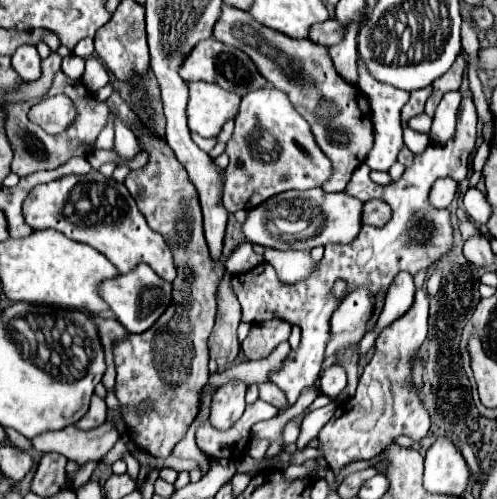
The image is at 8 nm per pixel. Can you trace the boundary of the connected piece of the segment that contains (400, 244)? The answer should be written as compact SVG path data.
M469 96L461 100L455 136L447 140L447 144L429 144L423 154L417 154L413 158L413 164L405 168L403 176L397 182L391 182L387 186L379 186L371 182L369 170L365 164L361 164L353 172L353 178L347 184L345 192L355 198L385 200L393 210L389 224L385 224L383 228L363 228L357 234L357 238L351 240L349 244L327 244L319 270L311 278L297 282L293 286L279 282L273 266L267 262L231 278L231 288L243 308L243 318L241 318L243 322L259 324L265 320L265 316L277 316L301 328L299 348L293 352L293 356L287 356L281 370L271 372L269 376L269 380L285 392L287 408L291 408L301 396L301 392L311 388L319 378L321 364L323 364L323 350L329 338L329 318L333 310L339 306L339 300L331 296L331 288L337 278L349 284L349 292L361 284L369 284L373 288L373 294L377 294L381 288L385 290L389 288L397 272L407 270L415 276L419 270L427 270L433 262L437 262L443 254L451 250L453 228L451 228L449 212L435 210L429 204L427 194L437 178L447 178L447 176L457 180L467 178L469 156L475 150L475 140L477 140L477 114L475 114L473 100Z

